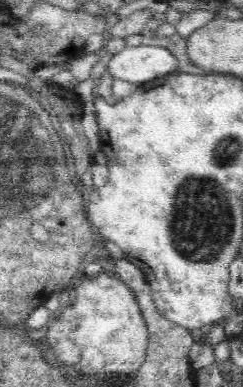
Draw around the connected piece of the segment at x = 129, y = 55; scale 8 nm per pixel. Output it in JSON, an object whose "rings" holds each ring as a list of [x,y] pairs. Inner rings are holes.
{"rings":[[[126,46],[111,57],[107,69],[117,83],[140,85],[175,72],[177,58],[160,46]]]}

